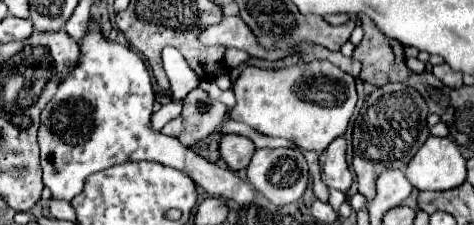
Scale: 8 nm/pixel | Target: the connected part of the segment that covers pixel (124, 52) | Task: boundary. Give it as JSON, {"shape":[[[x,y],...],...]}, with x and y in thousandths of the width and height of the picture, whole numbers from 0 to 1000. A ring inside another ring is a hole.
{"shape":[[[190,71],[186,133],[169,196],[165,284],[127,364],[114,436],[97,462],[84,524],[84,702],[93,756],[93,827],[110,844],[110,880],[152,889],[173,853],[177,800],[219,747],[266,711],[329,711],[346,738],[384,756],[443,871],[527,907],[536,844],[506,800],[498,764],[464,747],[405,658],[392,658],[367,604],[350,604],[321,569],[325,400],[300,258],[253,187],[236,187],[215,151],[215,116]]]}

